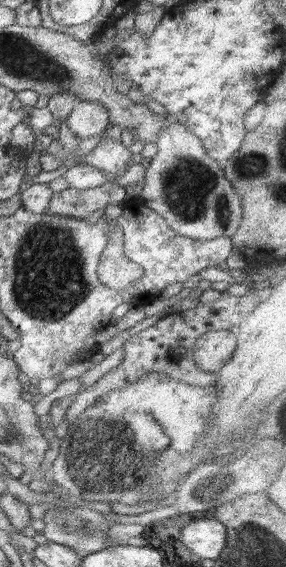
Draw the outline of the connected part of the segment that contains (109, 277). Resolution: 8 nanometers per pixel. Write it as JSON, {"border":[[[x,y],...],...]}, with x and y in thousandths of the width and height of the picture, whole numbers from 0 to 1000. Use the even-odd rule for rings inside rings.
{"border":[[[406,390],[385,393],[385,406],[371,411],[374,432],[336,476],[360,503],[388,511],[430,515],[497,490],[503,474],[430,448],[430,409],[413,395]]]}

